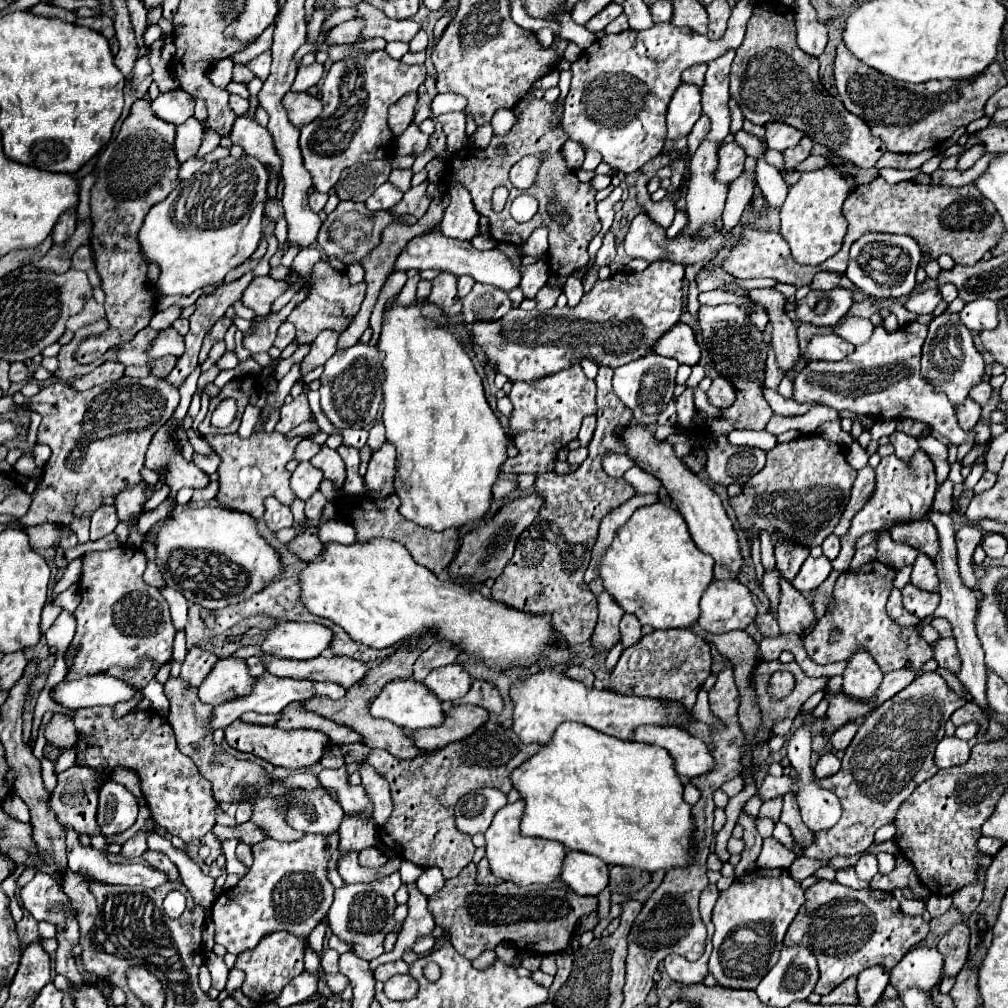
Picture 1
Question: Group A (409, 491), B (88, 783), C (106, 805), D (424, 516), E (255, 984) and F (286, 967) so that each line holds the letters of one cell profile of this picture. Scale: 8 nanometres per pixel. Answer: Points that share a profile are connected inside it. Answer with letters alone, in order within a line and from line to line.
A D
B
C
E F

